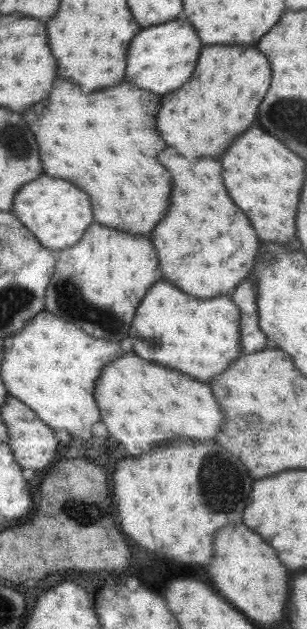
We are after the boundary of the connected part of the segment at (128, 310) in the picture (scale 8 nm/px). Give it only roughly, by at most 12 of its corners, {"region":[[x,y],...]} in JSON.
{"region":[[94,223],[46,307],[122,341],[162,279],[144,235]]}

